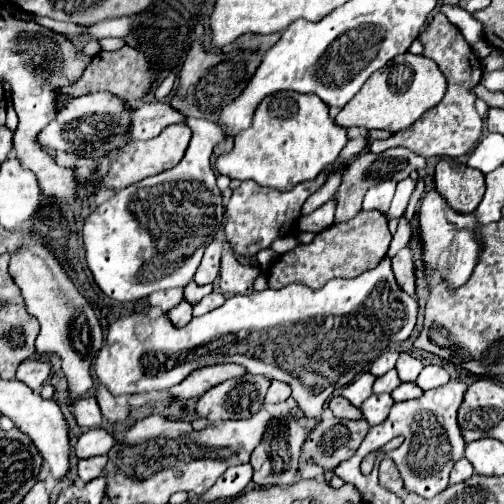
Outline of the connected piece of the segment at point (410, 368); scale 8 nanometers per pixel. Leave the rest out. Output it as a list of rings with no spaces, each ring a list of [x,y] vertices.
[[[406,352],[400,354],[398,364],[396,364],[396,372],[398,372],[398,376],[400,376],[402,382],[412,382],[412,380],[416,380],[422,368],[424,368],[422,362],[416,360],[416,358],[412,358],[412,356],[406,354]]]

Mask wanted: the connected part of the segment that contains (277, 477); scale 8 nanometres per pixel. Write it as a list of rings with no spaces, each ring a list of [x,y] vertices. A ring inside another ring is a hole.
[[[286,414],[284,418],[274,418],[272,424],[268,424],[264,432],[264,440],[254,448],[250,464],[254,468],[254,484],[256,486],[288,486],[294,482],[296,470],[298,470],[298,460],[300,460],[300,448],[306,440],[306,426],[298,422],[294,414]]]

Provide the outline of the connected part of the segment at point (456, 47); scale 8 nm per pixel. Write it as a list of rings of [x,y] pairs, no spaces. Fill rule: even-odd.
[[[436,12],[432,16],[428,28],[418,36],[418,40],[424,46],[422,56],[432,58],[438,64],[438,68],[442,70],[442,74],[446,76],[448,90],[446,90],[444,98],[440,100],[440,104],[436,104],[436,108],[430,108],[428,112],[424,112],[424,116],[414,126],[410,126],[404,132],[394,134],[388,140],[374,140],[370,144],[370,152],[380,154],[388,148],[402,146],[402,148],[408,148],[410,152],[414,152],[418,156],[424,156],[424,158],[430,158],[430,156],[434,156],[434,158],[464,156],[468,150],[474,148],[474,144],[478,142],[478,138],[482,134],[482,118],[478,116],[478,112],[474,108],[476,96],[470,92],[470,88],[476,86],[482,78],[482,64],[472,54],[468,42],[460,34],[460,30],[454,24],[450,24],[442,16],[442,12]]]

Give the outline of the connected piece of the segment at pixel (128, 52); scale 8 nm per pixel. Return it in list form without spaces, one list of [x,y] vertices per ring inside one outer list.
[[[122,46],[120,50],[114,52],[98,52],[92,62],[88,64],[88,68],[84,70],[84,74],[80,76],[80,80],[72,82],[70,86],[58,88],[56,92],[60,92],[62,96],[80,96],[80,94],[90,94],[90,92],[110,92],[114,96],[118,96],[120,100],[124,100],[128,110],[136,110],[138,108],[138,100],[142,100],[148,90],[152,88],[152,84],[156,82],[156,72],[152,70],[152,64],[146,60],[144,52],[130,48],[130,46]]]

